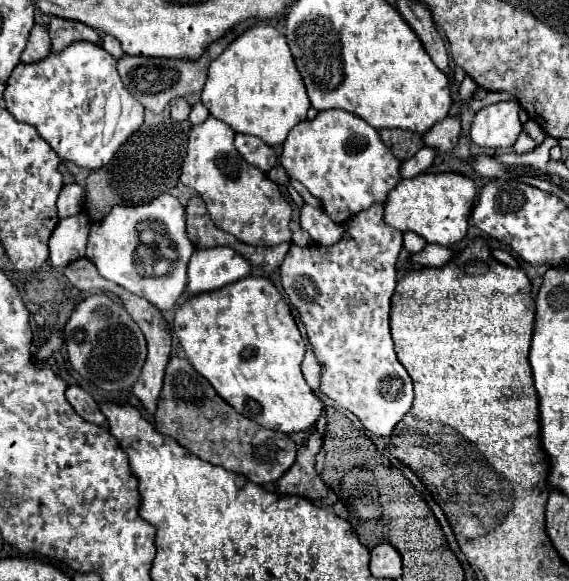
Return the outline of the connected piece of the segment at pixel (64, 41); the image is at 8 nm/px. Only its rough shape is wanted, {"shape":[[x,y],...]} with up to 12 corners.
{"shape":[[52,18],[52,52],[72,42],[100,44],[100,34],[74,20]]}

